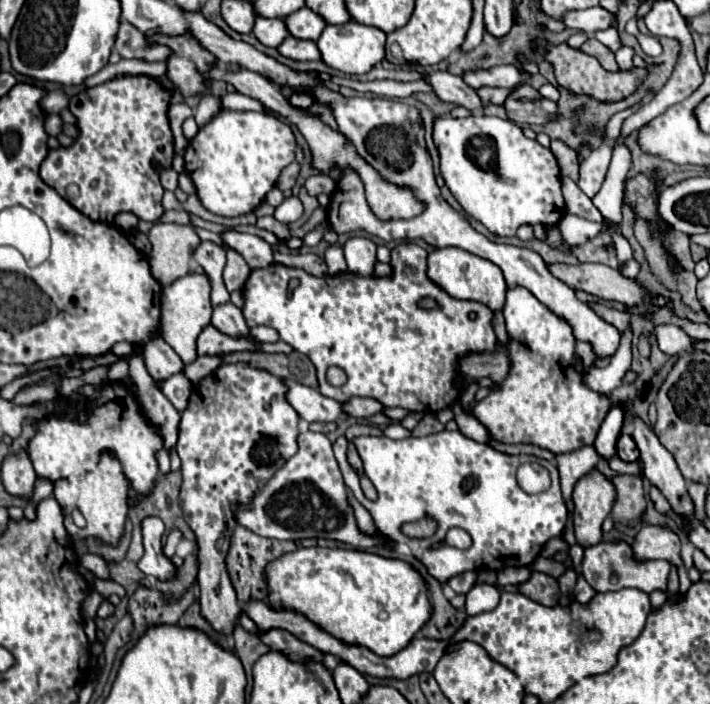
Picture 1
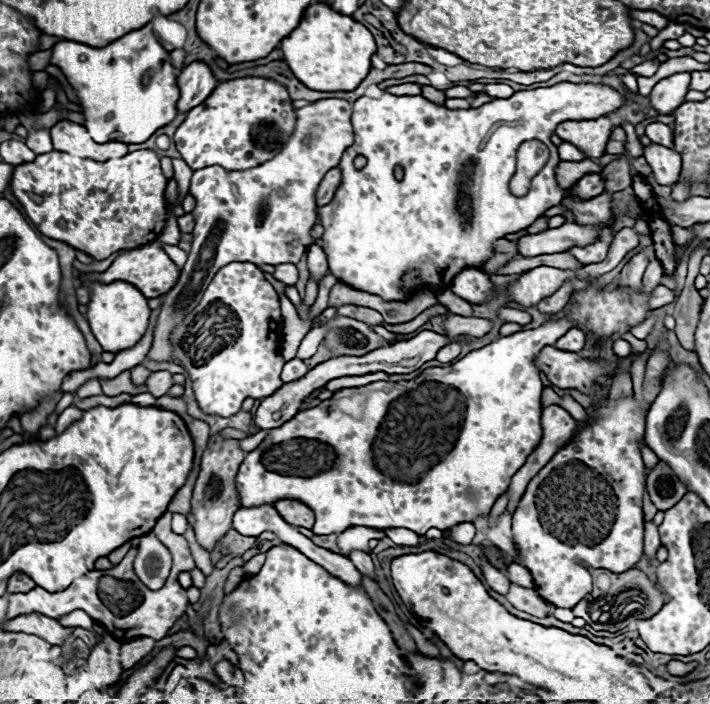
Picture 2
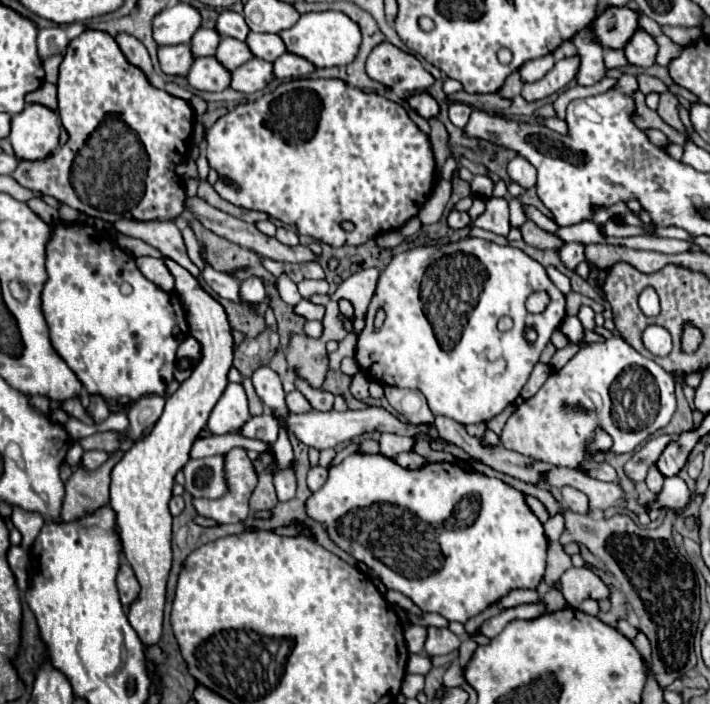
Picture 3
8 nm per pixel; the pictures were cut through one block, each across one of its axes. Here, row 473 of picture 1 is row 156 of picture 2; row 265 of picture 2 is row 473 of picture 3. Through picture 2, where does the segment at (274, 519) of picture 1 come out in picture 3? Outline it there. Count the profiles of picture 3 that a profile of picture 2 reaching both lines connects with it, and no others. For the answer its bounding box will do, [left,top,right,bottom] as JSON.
[184,448,280,500]

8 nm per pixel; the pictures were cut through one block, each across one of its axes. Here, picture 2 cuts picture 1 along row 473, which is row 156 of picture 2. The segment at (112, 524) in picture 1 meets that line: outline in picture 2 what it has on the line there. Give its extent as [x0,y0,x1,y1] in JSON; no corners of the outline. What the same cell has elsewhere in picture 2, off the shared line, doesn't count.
[50,120,128,160]

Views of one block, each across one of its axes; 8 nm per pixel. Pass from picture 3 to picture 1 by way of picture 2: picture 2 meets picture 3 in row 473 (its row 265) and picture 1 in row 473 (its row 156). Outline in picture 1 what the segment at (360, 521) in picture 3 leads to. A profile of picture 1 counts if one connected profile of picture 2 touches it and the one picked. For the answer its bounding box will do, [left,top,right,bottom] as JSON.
[334,430,568,586]

